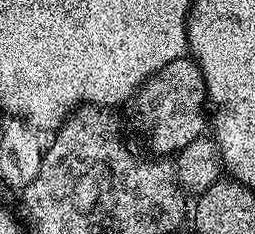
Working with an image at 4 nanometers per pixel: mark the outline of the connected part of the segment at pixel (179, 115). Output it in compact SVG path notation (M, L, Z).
M182 58L163 66L153 76L148 76L142 80L141 87L133 93L131 105L137 111L137 116L141 119L141 128L149 132L150 153L161 158L169 158L183 150L191 142L195 142L200 136L207 132L207 97L205 95L205 79L201 73L201 67L192 58Z

